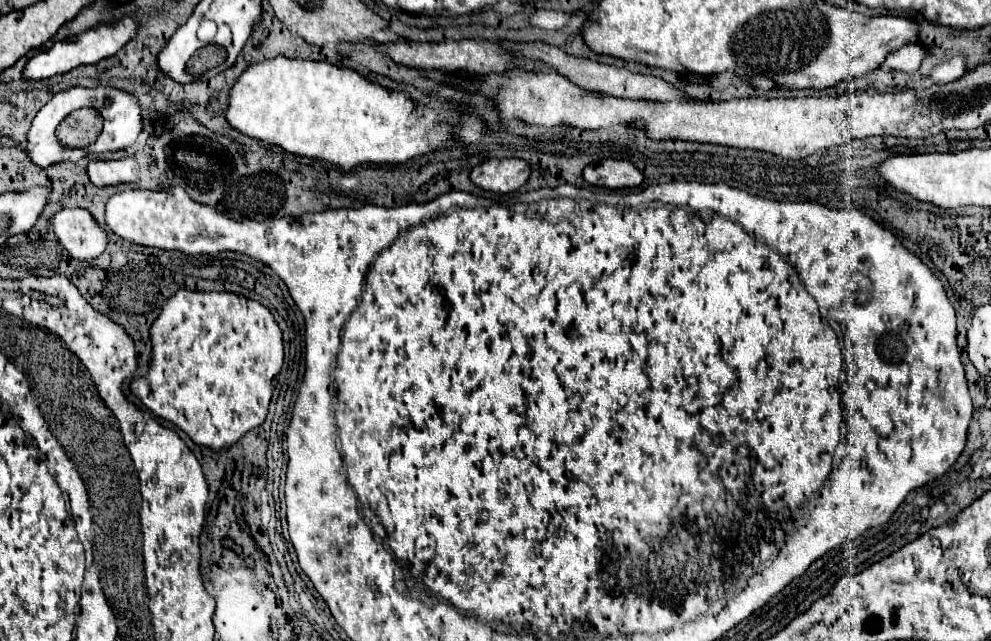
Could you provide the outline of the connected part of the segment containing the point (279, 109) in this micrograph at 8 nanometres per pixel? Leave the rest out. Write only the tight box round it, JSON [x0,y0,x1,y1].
[225,56,453,170]

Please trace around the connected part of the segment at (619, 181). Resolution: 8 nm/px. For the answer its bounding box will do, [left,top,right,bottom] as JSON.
[583,160,643,188]

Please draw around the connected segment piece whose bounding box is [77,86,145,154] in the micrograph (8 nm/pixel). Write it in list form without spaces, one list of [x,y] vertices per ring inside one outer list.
[[[107,86],[77,90],[91,92],[91,102],[95,102],[93,108],[99,110],[99,114],[103,116],[103,130],[87,152],[115,152],[125,146],[131,146],[137,140],[145,118],[137,100],[131,94]]]

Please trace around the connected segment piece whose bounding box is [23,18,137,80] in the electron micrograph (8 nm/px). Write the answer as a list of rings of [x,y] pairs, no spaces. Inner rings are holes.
[[[125,18],[113,26],[109,24],[101,24],[93,30],[85,30],[77,36],[69,36],[67,40],[61,40],[61,42],[55,42],[51,44],[47,50],[41,50],[37,52],[35,56],[31,56],[23,68],[23,80],[47,80],[51,76],[57,76],[57,74],[65,74],[77,66],[83,66],[83,64],[95,64],[107,56],[113,56],[117,54],[123,44],[127,44],[133,36],[137,34],[137,24],[131,20],[131,18]]]

